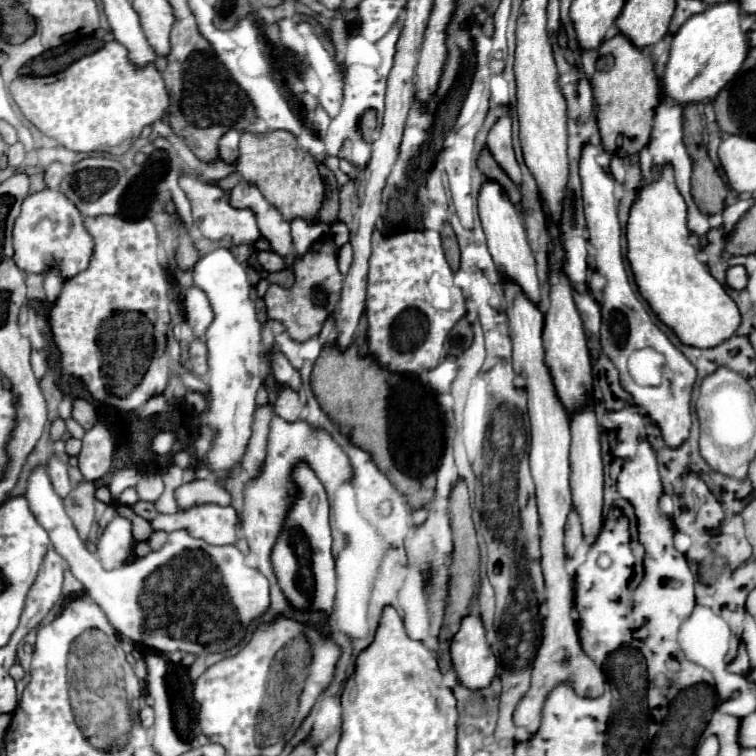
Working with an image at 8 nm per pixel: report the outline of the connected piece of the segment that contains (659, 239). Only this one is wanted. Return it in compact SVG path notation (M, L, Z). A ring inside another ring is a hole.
M665 167L659 179L641 187L639 199L631 207L627 223L627 259L631 263L639 293L645 297L657 317L675 331L683 345L717 347L737 331L737 327L741 325L741 315L735 301L727 295L725 287L697 259L697 249L689 245L689 235L691 231L687 227L687 205L675 187L671 167Z

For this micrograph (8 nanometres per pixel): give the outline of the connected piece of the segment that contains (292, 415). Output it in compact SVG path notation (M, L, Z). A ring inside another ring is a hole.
M283 387L283 391L279 393L279 397L275 401L275 413L289 423L299 419L301 401L299 401L299 395L295 391L291 391L291 387Z

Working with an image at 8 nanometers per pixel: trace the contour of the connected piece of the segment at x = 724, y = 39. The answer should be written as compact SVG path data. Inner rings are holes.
M729 1L711 5L707 11L693 15L691 19L687 19L687 23L683 23L683 27L673 37L669 61L661 79L663 93L671 101L675 101L677 105L713 101L719 91L735 77L749 51L747 35L739 27L741 17L743 13L739 5Z

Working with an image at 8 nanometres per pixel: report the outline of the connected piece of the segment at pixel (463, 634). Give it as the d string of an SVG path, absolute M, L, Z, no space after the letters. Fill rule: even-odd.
M467 615L453 637L451 659L457 679L471 689L487 687L499 667L493 649L487 643L481 615Z

